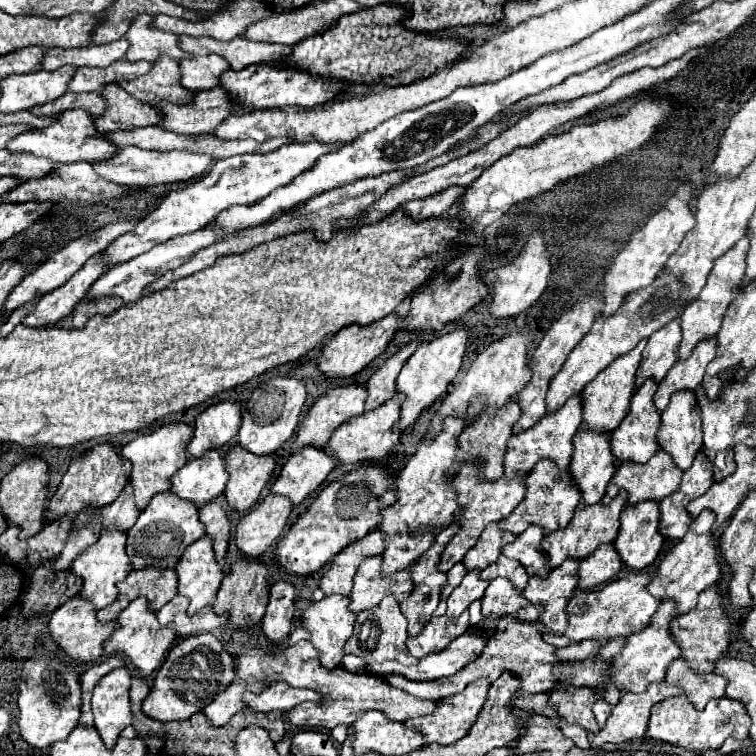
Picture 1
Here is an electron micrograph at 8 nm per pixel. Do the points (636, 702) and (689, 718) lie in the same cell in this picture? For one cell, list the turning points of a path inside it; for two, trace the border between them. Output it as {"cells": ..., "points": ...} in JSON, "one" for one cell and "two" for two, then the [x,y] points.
{"cells":"two","points":[[646,738],[652,708],[657,703],[665,701],[665,699],[684,696]]}

